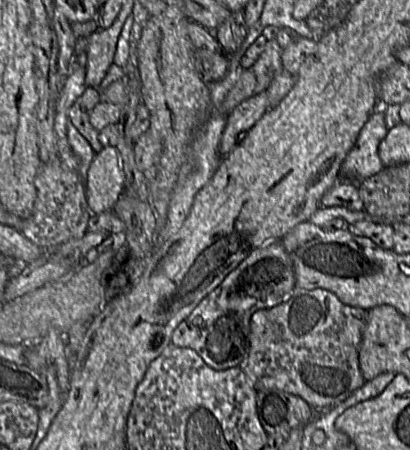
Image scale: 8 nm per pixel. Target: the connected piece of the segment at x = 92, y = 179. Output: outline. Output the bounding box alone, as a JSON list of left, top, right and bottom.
[84,146,125,215]

